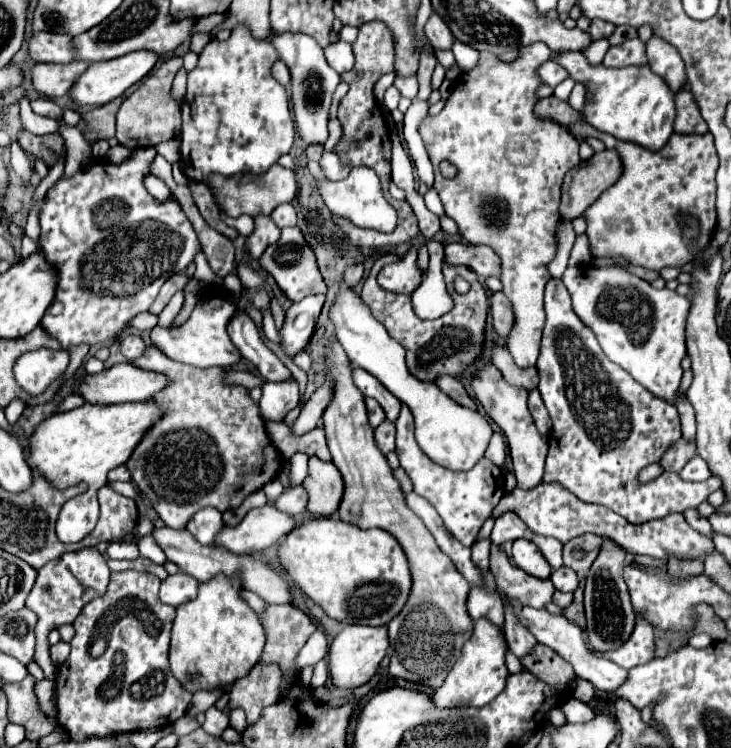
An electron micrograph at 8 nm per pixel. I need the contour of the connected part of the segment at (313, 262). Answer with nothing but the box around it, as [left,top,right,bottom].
[261,227,327,301]

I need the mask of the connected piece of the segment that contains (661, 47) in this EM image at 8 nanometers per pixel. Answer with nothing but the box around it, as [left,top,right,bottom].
[647,37,687,93]

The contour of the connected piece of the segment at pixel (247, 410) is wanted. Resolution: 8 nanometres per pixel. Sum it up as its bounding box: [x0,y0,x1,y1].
[125,345,281,529]

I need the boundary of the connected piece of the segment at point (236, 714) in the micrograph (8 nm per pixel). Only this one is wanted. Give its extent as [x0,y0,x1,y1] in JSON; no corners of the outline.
[229,709,247,731]

